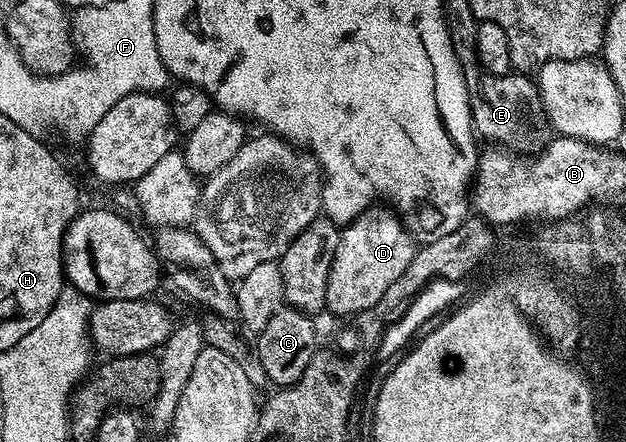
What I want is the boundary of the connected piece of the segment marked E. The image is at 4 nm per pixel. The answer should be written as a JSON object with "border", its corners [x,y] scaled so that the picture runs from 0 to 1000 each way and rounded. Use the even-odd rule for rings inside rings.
{"border":[[[752,156],[752,188],[746,195],[746,222],[752,229],[752,281],[764,308],[808,333],[816,342],[829,342],[835,326],[848,328],[855,319],[855,290],[859,265],[864,265],[861,197],[847,172],[829,161],[818,161],[786,174],[772,170],[767,181],[759,174],[759,156]]]}

